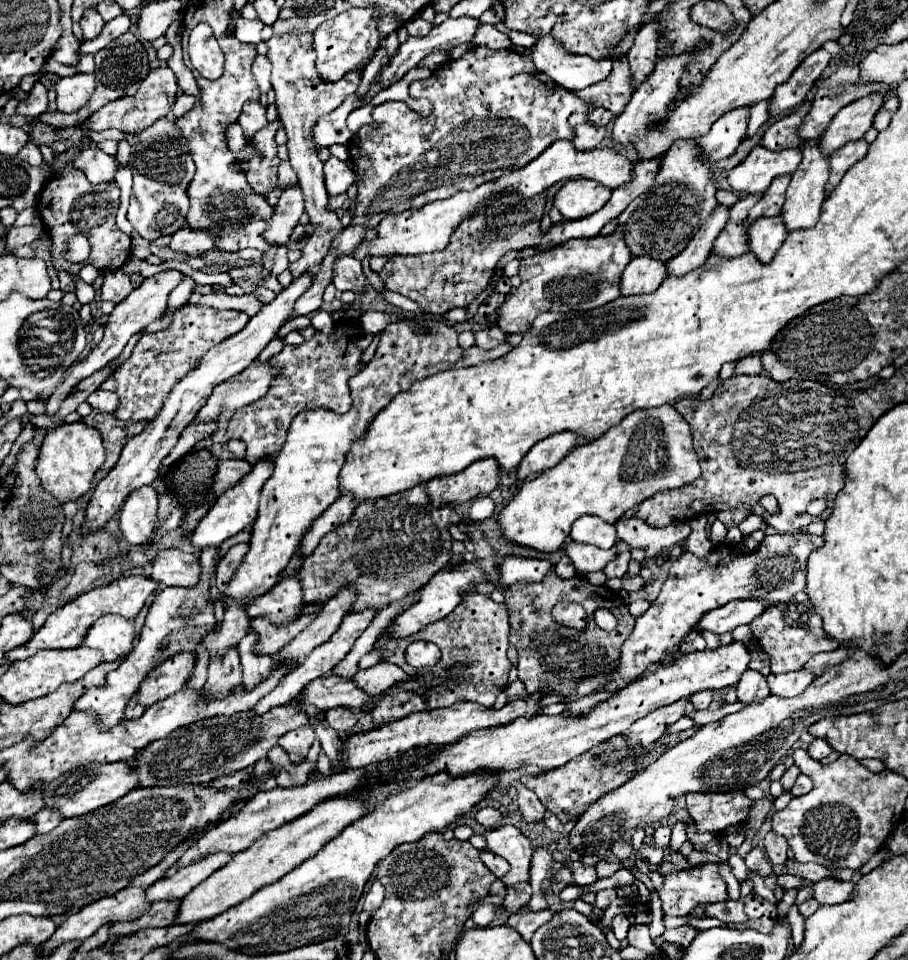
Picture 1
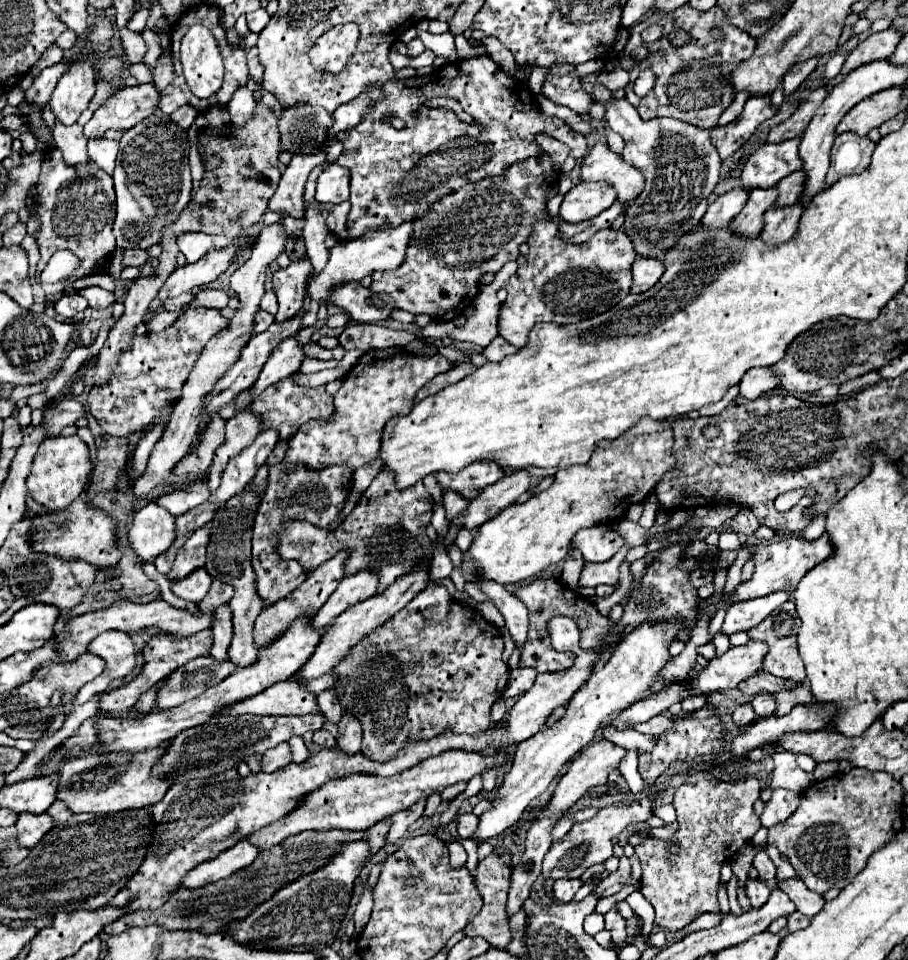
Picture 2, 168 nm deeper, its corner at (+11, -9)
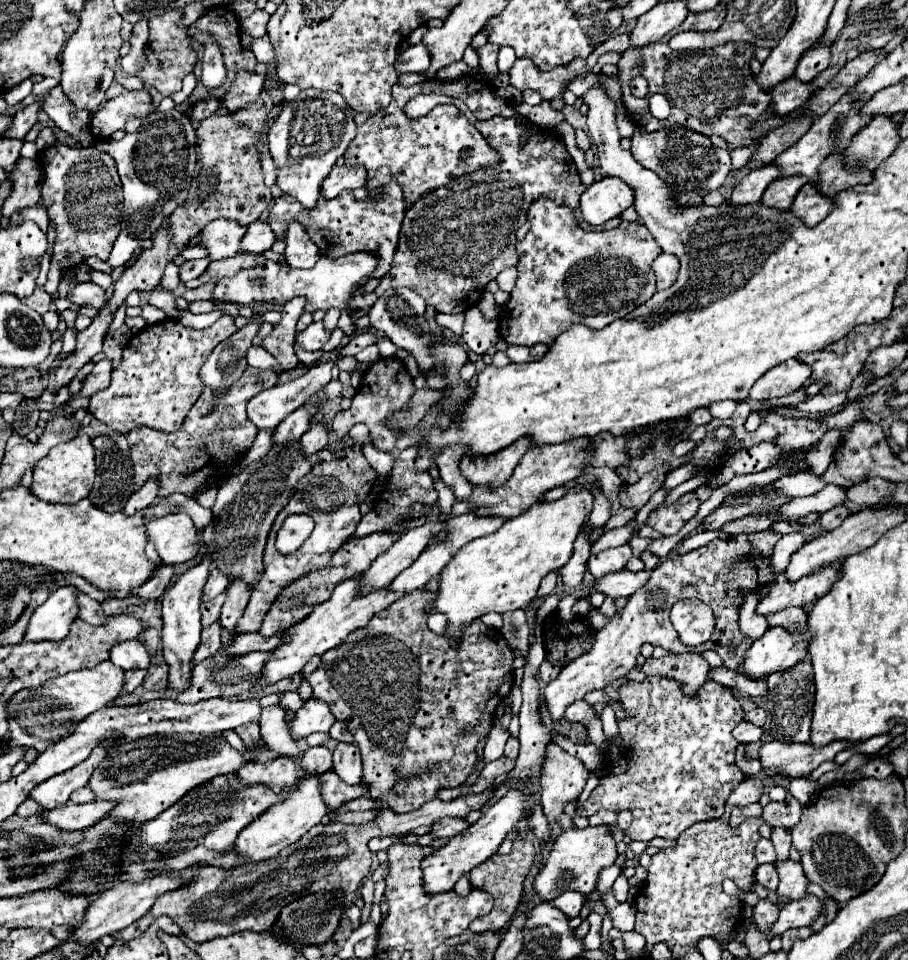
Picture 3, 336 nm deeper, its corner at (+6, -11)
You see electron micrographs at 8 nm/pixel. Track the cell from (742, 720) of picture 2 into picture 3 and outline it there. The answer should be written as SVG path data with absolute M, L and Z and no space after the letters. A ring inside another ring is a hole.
M740 722L740 724L734 728L732 736L734 736L738 742L744 742L744 744L758 742L760 736L762 736L762 728L758 728L758 726L750 724L750 722Z

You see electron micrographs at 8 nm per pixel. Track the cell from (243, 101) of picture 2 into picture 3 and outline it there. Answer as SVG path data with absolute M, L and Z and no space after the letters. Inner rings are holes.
M246 70L238 72L234 82L230 84L230 90L222 98L222 104L232 112L232 110L242 108L242 104L254 102L262 90L264 80L266 78L262 74L256 74L256 72L246 72Z

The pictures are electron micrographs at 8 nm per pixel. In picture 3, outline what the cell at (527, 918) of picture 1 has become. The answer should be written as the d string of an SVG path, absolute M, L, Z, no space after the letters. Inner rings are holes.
M514 840L514 848L508 856L500 856L500 854L494 854L490 860L482 862L478 868L474 868L474 872L468 874L468 880L470 880L470 886L472 888L478 888L478 890L484 890L484 892L490 892L494 896L494 908L488 916L482 916L478 920L474 920L470 924L470 930L472 932L486 932L486 930L502 930L506 928L506 924L512 920L520 900L522 900L522 886L524 886L524 880L526 876L530 874L532 866L534 866L534 858L536 858L536 848L530 840Z

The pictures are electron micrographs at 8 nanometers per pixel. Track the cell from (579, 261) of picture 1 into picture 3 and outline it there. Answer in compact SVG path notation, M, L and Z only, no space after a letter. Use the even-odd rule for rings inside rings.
M538 198L526 212L530 230L518 240L518 280L510 292L508 304L500 308L498 330L508 344L534 346L538 342L552 344L572 324L586 324L590 328L604 328L614 320L624 318L628 312L644 304L656 292L656 276L652 262L662 254L662 248L644 224L622 220L614 230L586 232L578 226L574 210L566 204L558 204L550 198Z

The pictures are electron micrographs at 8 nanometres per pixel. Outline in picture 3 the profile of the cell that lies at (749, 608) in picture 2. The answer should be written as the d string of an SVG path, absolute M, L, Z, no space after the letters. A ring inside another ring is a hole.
M842 560L834 562L830 566L822 566L820 570L812 572L806 578L800 578L798 582L788 582L786 574L780 572L774 586L766 594L766 598L758 604L758 612L768 616L770 612L778 612L786 606L808 606L834 586L842 572Z

